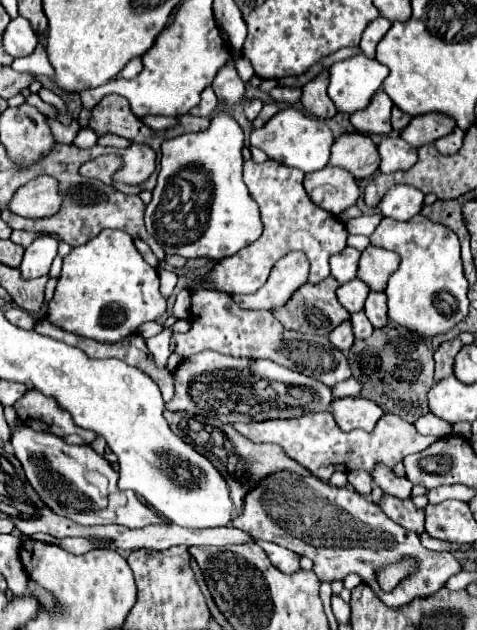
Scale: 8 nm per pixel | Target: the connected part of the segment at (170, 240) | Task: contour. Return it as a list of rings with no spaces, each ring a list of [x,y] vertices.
[[[220,110],[206,130],[182,134],[162,144],[158,184],[144,220],[166,254],[220,260],[262,234],[258,206],[242,182],[242,148],[244,132],[226,110]]]

